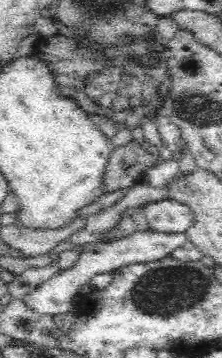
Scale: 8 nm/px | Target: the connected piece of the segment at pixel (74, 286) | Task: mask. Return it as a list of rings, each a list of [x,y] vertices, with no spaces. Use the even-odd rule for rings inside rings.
[[[152,230],[137,231],[132,236],[122,237],[108,243],[88,244],[84,252],[80,254],[79,260],[72,268],[62,269],[50,280],[42,282],[22,298],[27,310],[34,312],[40,317],[54,316],[61,313],[69,313],[74,306],[73,299],[76,295],[82,294],[81,291],[87,290],[87,282],[96,274],[110,273],[114,270],[134,263],[146,263],[154,260],[172,256],[173,252],[181,248],[188,241],[185,233],[164,234]]]

